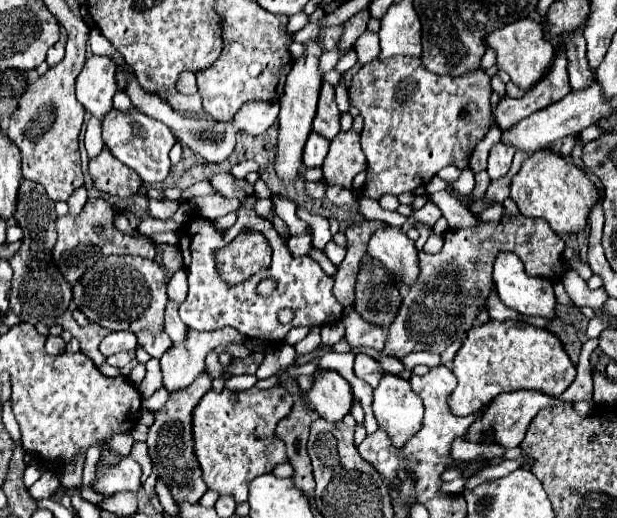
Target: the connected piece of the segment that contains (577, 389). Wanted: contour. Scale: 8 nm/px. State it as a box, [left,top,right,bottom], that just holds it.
[560,339,598,401]

